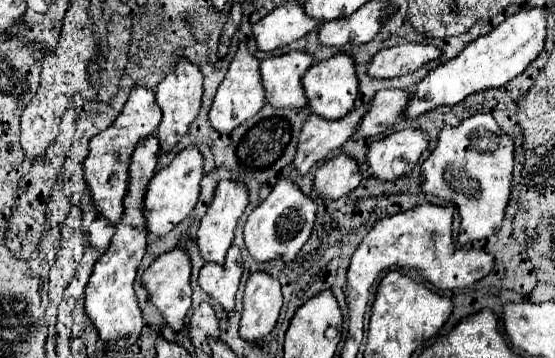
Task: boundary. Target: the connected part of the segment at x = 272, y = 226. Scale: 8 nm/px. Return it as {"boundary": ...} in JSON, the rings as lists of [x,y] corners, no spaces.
{"boundary":[[[282,176],[270,196],[252,210],[244,224],[244,242],[254,260],[266,262],[280,256],[284,262],[294,260],[300,248],[308,242],[316,220],[316,202],[306,196],[290,176]]]}

